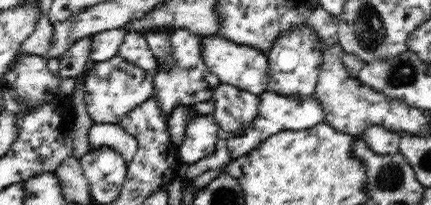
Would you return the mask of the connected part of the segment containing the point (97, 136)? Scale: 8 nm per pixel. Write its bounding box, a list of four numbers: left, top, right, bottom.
[88,123,138,162]

